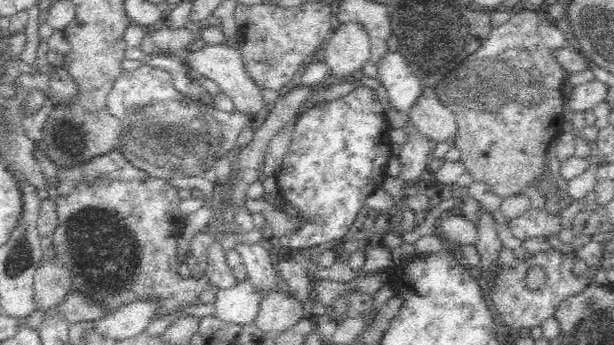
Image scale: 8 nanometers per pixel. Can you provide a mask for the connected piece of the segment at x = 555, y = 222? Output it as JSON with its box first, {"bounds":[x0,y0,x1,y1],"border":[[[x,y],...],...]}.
{"bounds":[509,208,561,240],"border":[[[527,208],[523,214],[515,216],[509,224],[511,232],[515,238],[521,238],[521,240],[529,240],[529,238],[535,238],[535,236],[559,236],[559,230],[561,230],[561,220],[559,216],[551,214],[547,208]]]}

